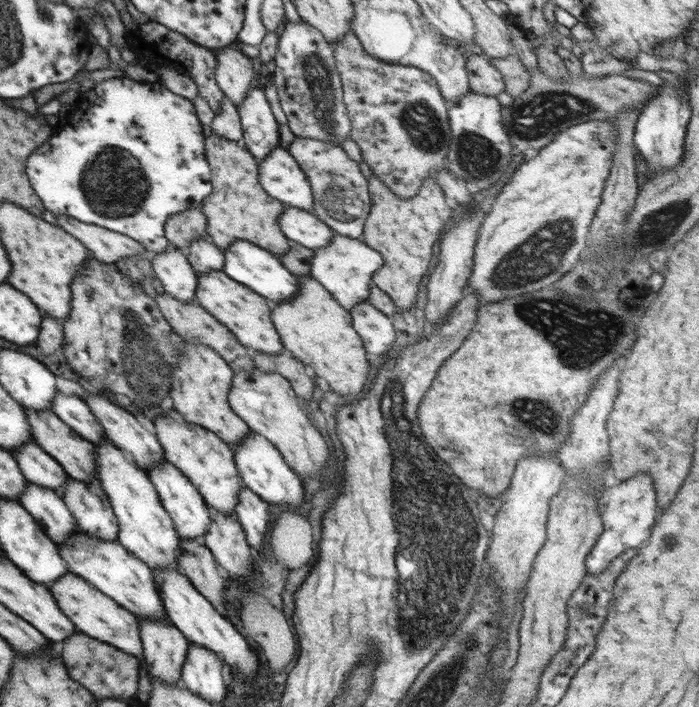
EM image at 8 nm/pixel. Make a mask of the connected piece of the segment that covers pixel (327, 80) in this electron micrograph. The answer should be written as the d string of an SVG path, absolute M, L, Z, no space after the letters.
M286 20L279 32L274 83L288 126L296 137L341 145L351 136L351 122L343 101L343 88L334 58L334 47L306 21Z

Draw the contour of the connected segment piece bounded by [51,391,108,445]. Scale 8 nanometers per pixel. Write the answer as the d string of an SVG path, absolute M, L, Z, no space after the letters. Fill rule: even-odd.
M58 391L52 399L51 410L86 440L97 445L102 439L108 439L82 398Z

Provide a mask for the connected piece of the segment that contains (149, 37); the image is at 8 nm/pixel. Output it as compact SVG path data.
M120 12L120 16L125 28L125 41L139 60L138 64L150 68L158 75L161 73L159 66L168 65L170 68L178 70L180 74L190 76L197 84L197 96L205 98L215 114L221 111L221 102L225 94L215 79L215 54L211 49L192 42L183 34L174 32L159 22L149 20L140 23L132 18L129 12Z

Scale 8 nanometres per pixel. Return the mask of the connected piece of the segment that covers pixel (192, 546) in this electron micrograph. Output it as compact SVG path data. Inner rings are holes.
M179 537L178 568L188 577L188 580L216 608L226 606L224 590L228 586L216 569L216 560L211 550L201 541Z

